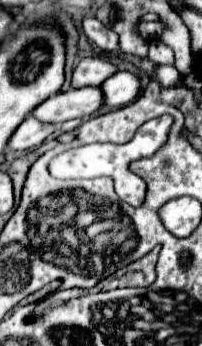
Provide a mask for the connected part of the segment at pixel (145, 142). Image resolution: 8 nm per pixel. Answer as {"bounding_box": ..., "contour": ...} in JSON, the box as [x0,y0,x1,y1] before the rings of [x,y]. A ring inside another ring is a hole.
{"bounding_box":[126,115,174,159],"contour":[[[170,115],[150,119],[136,131],[134,139],[130,141],[130,149],[126,149],[126,153],[130,153],[132,159],[152,157],[156,153],[156,149],[160,149],[166,143],[172,123],[174,123],[174,119]]]}

